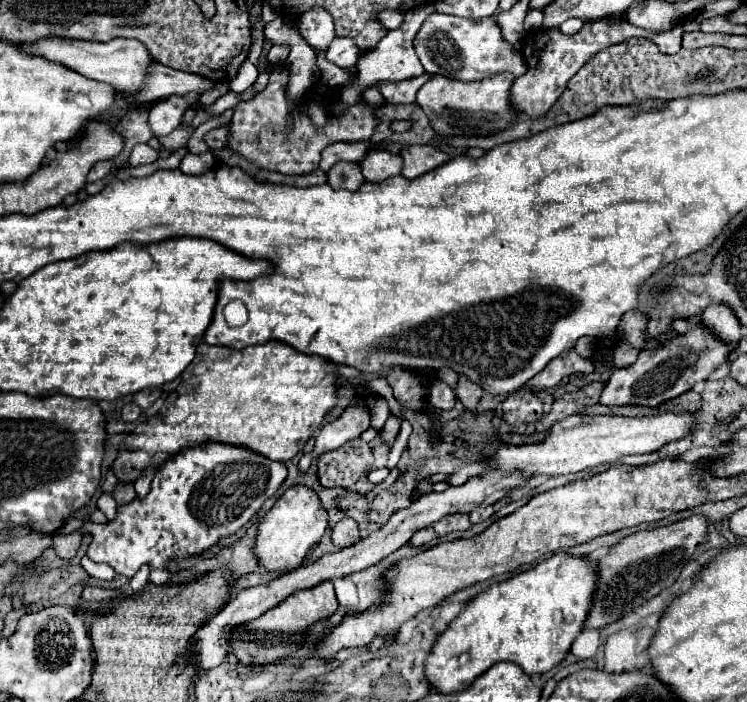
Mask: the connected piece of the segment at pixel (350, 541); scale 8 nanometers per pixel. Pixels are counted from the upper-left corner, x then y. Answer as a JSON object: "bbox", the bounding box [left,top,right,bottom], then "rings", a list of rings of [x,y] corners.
{"bbox":[331,517,359,547],"rings":[[[349,517],[341,519],[335,527],[333,527],[333,535],[331,535],[331,541],[333,545],[337,547],[351,547],[359,541],[359,529],[357,529],[357,523]]]}

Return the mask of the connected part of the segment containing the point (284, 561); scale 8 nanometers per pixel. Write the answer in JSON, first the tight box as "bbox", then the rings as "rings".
{"bbox":[253,487,329,571],"rings":[[[291,487],[283,493],[283,497],[277,499],[273,509],[269,509],[257,527],[257,539],[253,547],[253,555],[267,571],[293,571],[297,569],[309,549],[317,545],[327,529],[327,517],[329,513],[321,507],[319,497],[315,491],[307,487]]]}

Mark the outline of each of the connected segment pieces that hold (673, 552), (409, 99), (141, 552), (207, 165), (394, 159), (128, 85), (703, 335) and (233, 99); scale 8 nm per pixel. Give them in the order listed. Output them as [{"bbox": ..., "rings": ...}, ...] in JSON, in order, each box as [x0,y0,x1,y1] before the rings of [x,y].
[{"bbox":[583,515,709,629],"rings":[[[691,515],[667,527],[637,531],[613,545],[605,557],[597,559],[597,595],[591,601],[591,611],[587,613],[587,623],[583,623],[583,629],[603,629],[625,617],[637,605],[671,587],[683,565],[693,557],[697,547],[705,543],[707,527],[709,521],[705,517]]]},{"bbox":[377,73,433,103],"rings":[[[423,73],[419,77],[413,79],[405,79],[399,83],[377,83],[381,95],[387,99],[387,103],[413,103],[415,101],[415,93],[419,87],[423,87],[433,75]]]},{"bbox":[85,443,287,585],"rings":[[[207,443],[205,447],[191,447],[191,449],[181,451],[179,455],[175,455],[173,459],[169,459],[169,461],[165,461],[165,463],[161,465],[161,469],[157,471],[155,479],[151,481],[151,491],[149,491],[149,495],[147,495],[145,499],[135,499],[135,501],[129,503],[129,505],[117,507],[117,519],[111,521],[111,523],[105,523],[105,525],[87,523],[87,525],[85,525],[87,531],[93,535],[93,541],[91,541],[89,549],[87,549],[87,555],[89,555],[89,559],[93,559],[95,563],[107,563],[107,565],[111,565],[119,575],[125,575],[125,577],[133,577],[143,565],[149,565],[149,571],[151,571],[151,573],[149,573],[149,579],[147,579],[147,581],[153,583],[153,585],[163,585],[163,583],[169,579],[169,569],[167,569],[167,563],[169,563],[169,561],[177,561],[177,559],[187,559],[187,557],[201,555],[201,553],[205,553],[207,549],[211,549],[221,537],[233,535],[233,533],[235,533],[237,529],[241,529],[247,521],[251,521],[251,517],[263,507],[263,503],[281,487],[281,483],[285,481],[285,477],[287,477],[287,467],[285,467],[283,463],[275,463],[275,461],[265,459],[265,457],[261,457],[261,455],[255,455],[253,451],[243,449],[243,447],[229,447],[229,445],[223,445],[223,443]]]},{"bbox":[179,151,211,175],"rings":[[[211,151],[203,153],[203,155],[191,155],[187,153],[183,159],[181,159],[181,165],[179,169],[187,175],[201,175],[203,171],[211,169]]]},{"bbox":[361,149,403,183],"rings":[[[371,149],[367,157],[361,161],[361,173],[365,181],[371,181],[371,183],[381,183],[387,177],[399,175],[401,169],[403,169],[401,157],[383,149],[377,149],[377,151]]]},{"bbox":[19,39,153,93],"rings":[[[39,39],[35,43],[19,45],[25,53],[43,55],[43,59],[51,59],[51,63],[63,63],[63,67],[81,73],[87,79],[109,83],[125,93],[133,93],[141,87],[147,67],[153,63],[151,55],[137,39],[113,39],[109,43],[99,41],[81,41],[81,39]]]},{"bbox":[599,325,731,407],"rings":[[[697,325],[685,335],[673,337],[659,349],[643,349],[639,353],[639,359],[631,367],[615,369],[601,393],[599,403],[609,407],[657,407],[689,391],[693,383],[705,381],[719,365],[727,363],[729,353],[731,345],[715,339],[703,325]]]},{"bbox":[200,91,239,115],"rings":[[[229,91],[228,93],[220,97],[215,103],[211,105],[202,105],[200,109],[210,114],[219,115],[225,110],[236,106],[239,101],[239,93]]]}]

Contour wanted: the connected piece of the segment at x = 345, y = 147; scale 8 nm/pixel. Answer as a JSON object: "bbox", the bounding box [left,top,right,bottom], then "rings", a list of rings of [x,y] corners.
{"bbox":[319,141,369,171],"rings":[[[341,141],[341,143],[331,143],[323,149],[321,153],[321,163],[319,167],[323,171],[329,171],[333,163],[337,161],[361,161],[363,155],[369,149],[369,141]]]}

